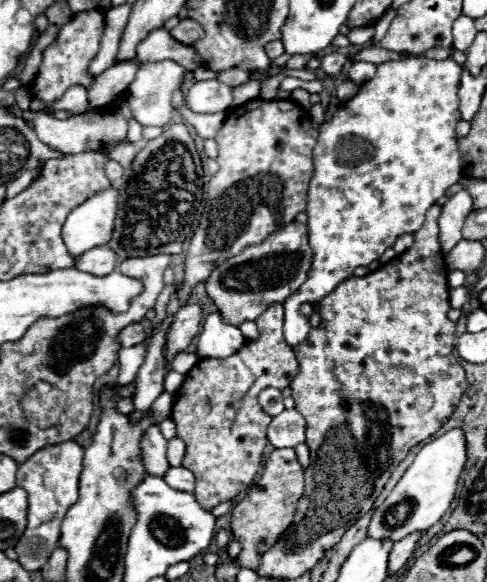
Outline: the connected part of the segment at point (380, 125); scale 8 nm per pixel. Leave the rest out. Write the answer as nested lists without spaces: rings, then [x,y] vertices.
[[[411,56],[389,60],[377,66],[375,78],[365,82],[357,96],[341,104],[331,120],[319,128],[319,138],[313,148],[313,176],[307,192],[307,230],[311,244],[311,272],[307,280],[283,302],[285,324],[283,334],[291,348],[307,342],[311,324],[301,314],[301,304],[319,304],[337,284],[353,274],[357,266],[369,266],[395,244],[401,234],[413,234],[423,226],[425,212],[461,178],[461,158],[457,150],[455,126],[461,120],[459,112],[459,76],[463,66],[453,58],[431,60]]]

